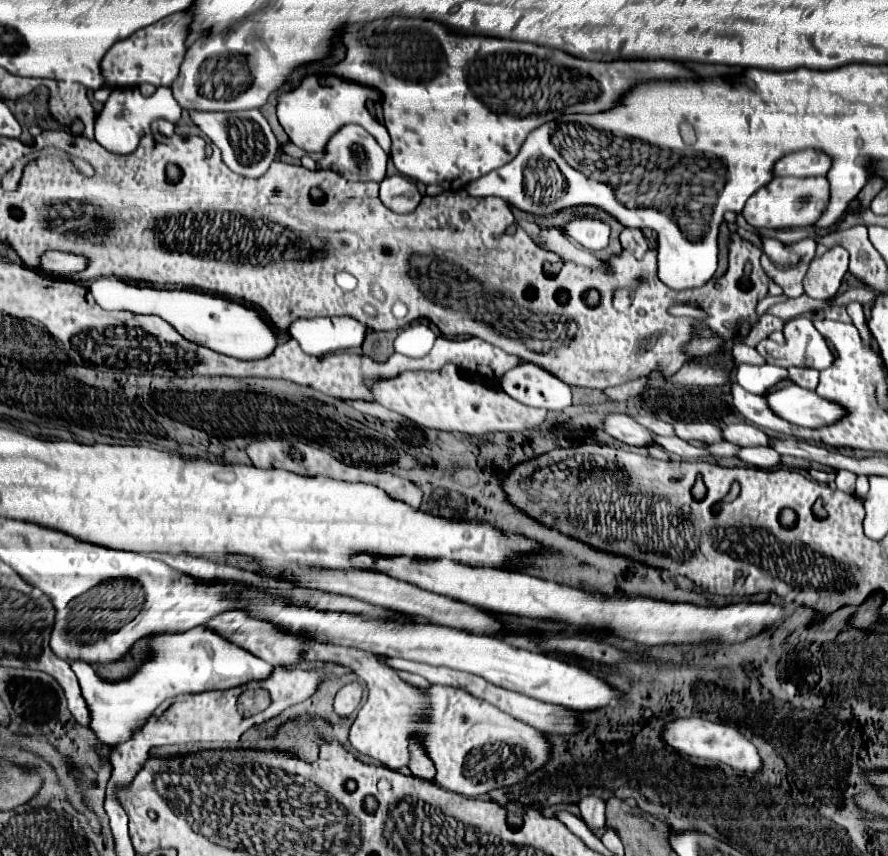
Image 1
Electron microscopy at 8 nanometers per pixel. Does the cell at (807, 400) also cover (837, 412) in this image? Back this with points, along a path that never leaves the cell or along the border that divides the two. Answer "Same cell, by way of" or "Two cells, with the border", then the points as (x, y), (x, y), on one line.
Same cell, by way of (821, 411)

